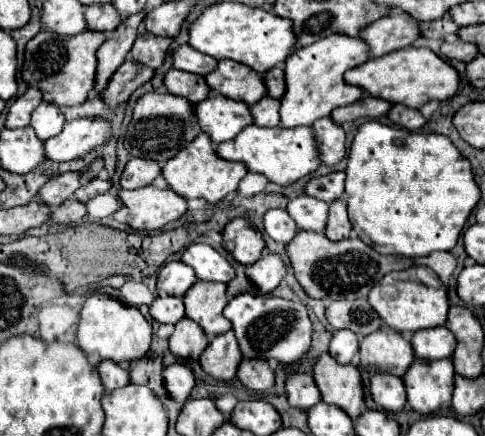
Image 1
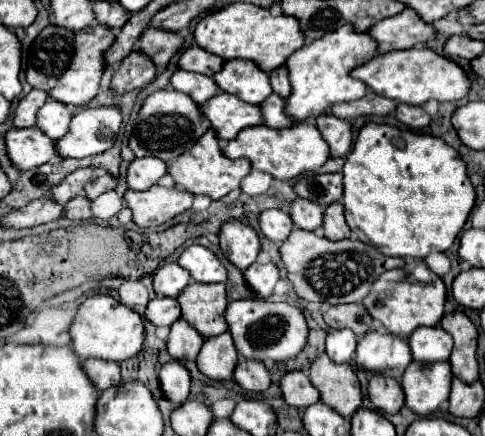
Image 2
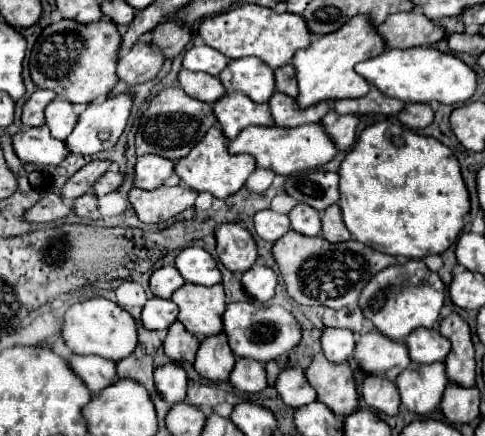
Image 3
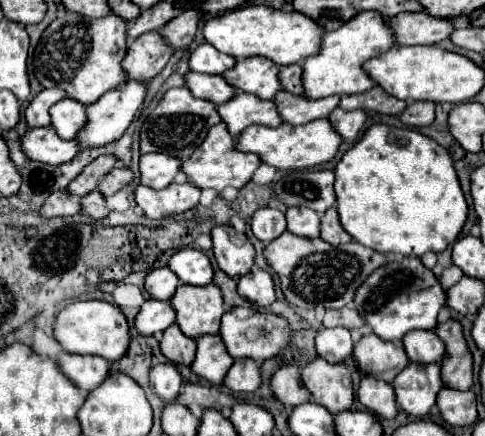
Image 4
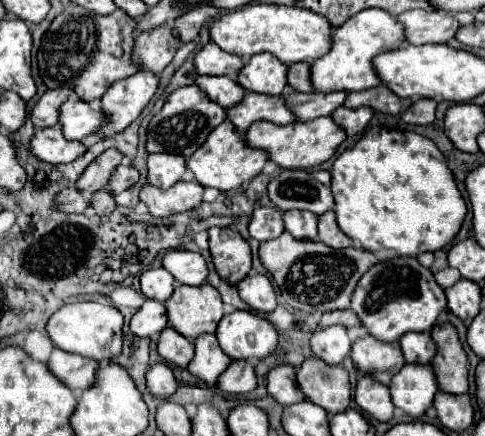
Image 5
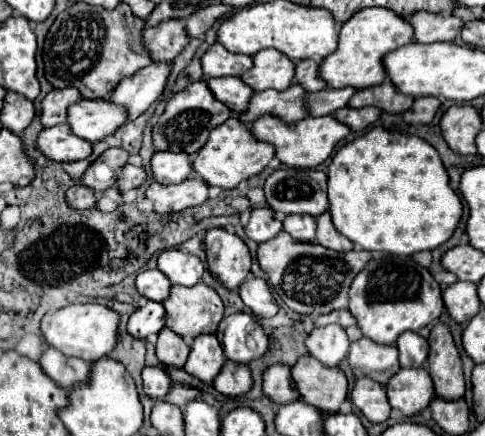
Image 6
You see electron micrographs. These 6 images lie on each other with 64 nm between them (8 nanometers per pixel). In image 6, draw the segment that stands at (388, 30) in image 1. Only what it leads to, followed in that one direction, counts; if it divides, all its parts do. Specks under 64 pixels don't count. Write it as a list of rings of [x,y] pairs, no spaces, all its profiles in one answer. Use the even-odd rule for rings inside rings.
[[[414,12],[408,22],[414,28],[414,42],[420,44],[452,42],[460,34],[460,28],[464,26],[464,22],[450,12]]]

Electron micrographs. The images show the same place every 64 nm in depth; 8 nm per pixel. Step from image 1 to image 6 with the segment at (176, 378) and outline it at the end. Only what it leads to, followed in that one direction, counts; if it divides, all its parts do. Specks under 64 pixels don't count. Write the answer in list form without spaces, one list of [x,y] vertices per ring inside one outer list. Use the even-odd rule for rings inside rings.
[[[146,366],[142,372],[142,380],[144,380],[144,392],[152,400],[164,400],[164,396],[170,392],[172,386],[172,380],[164,366]]]

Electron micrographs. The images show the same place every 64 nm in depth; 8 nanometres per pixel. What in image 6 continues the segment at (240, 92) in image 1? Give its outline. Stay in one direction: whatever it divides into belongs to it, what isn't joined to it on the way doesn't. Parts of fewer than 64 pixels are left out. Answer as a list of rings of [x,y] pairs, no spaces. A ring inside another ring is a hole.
[[[268,48],[260,50],[258,54],[252,56],[254,66],[244,72],[240,78],[244,84],[248,84],[252,90],[268,90],[274,88],[278,92],[286,90],[292,84],[292,60],[286,56],[280,56],[280,52]]]

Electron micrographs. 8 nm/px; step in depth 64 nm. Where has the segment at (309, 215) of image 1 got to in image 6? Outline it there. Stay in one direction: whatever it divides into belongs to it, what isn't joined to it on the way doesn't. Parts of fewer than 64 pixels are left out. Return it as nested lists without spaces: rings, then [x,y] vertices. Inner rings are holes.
[[[288,214],[284,218],[284,230],[300,242],[316,242],[316,218],[306,214]]]

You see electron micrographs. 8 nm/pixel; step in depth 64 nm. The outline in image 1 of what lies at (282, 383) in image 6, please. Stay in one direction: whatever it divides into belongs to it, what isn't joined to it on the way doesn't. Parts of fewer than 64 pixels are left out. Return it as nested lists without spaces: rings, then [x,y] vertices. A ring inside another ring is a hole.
[[[294,374],[286,382],[288,402],[294,408],[308,410],[320,402],[320,390],[310,374]]]

